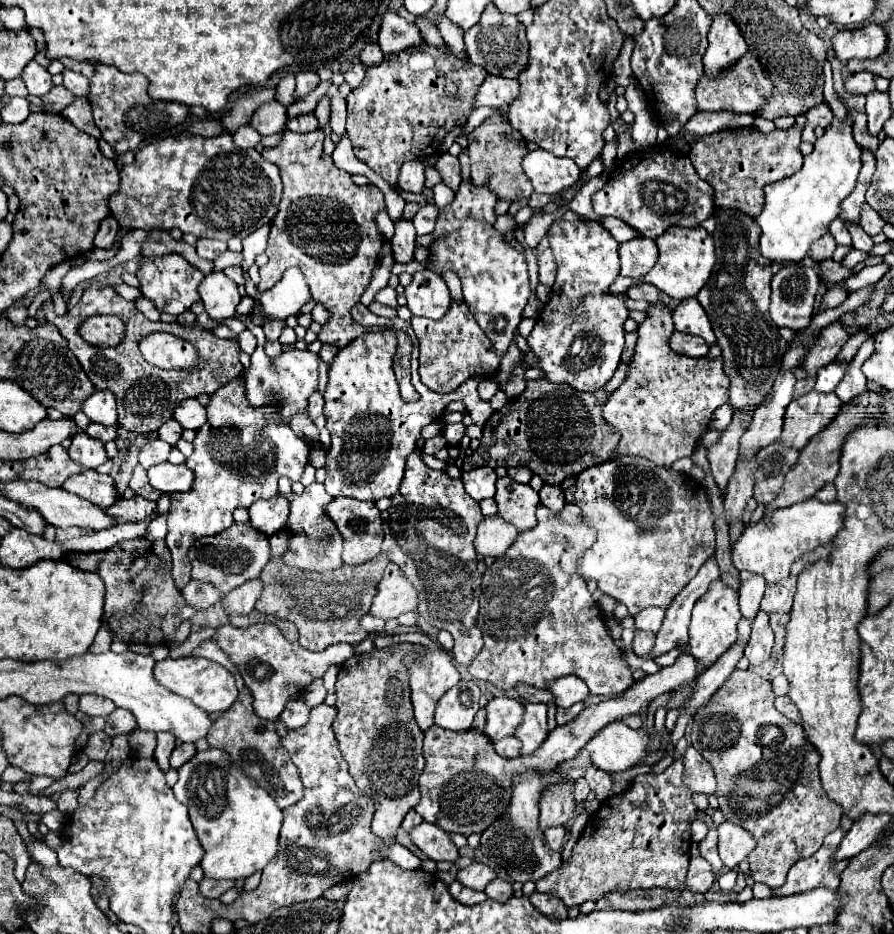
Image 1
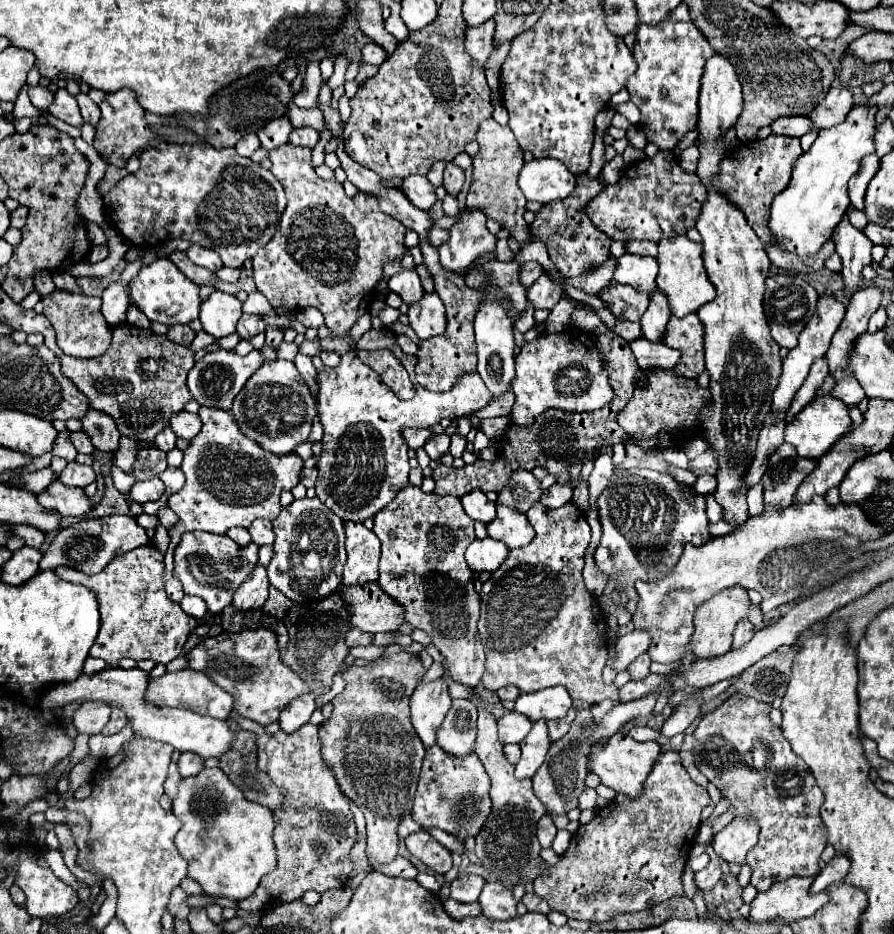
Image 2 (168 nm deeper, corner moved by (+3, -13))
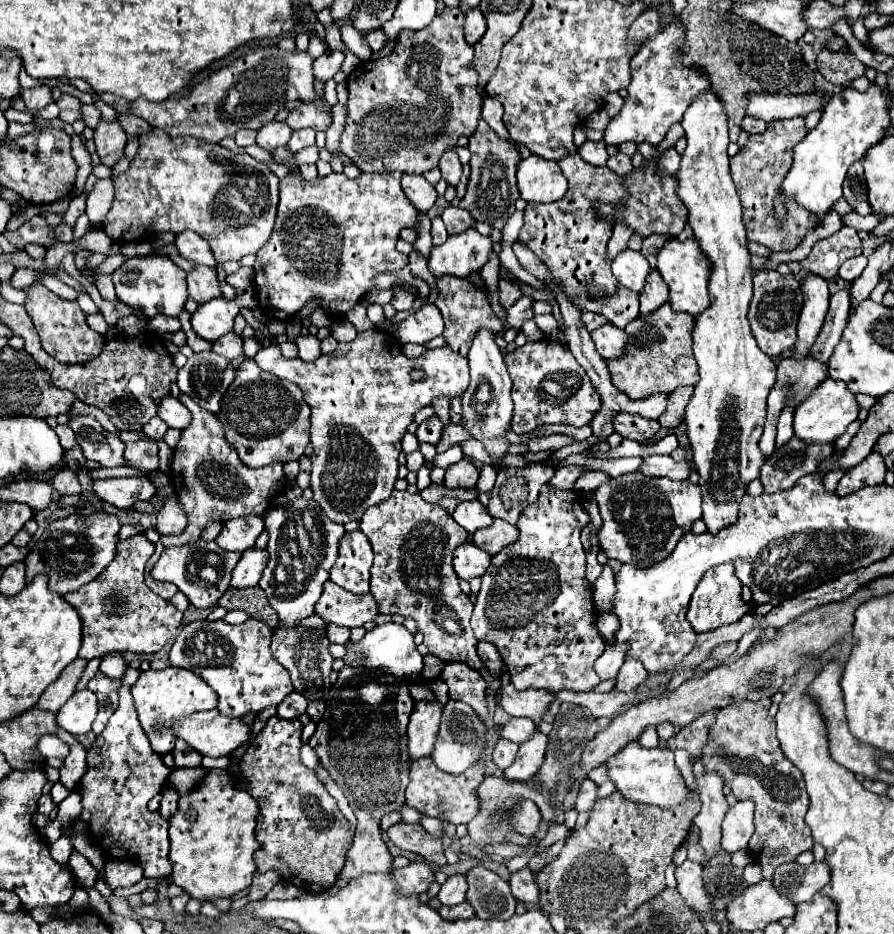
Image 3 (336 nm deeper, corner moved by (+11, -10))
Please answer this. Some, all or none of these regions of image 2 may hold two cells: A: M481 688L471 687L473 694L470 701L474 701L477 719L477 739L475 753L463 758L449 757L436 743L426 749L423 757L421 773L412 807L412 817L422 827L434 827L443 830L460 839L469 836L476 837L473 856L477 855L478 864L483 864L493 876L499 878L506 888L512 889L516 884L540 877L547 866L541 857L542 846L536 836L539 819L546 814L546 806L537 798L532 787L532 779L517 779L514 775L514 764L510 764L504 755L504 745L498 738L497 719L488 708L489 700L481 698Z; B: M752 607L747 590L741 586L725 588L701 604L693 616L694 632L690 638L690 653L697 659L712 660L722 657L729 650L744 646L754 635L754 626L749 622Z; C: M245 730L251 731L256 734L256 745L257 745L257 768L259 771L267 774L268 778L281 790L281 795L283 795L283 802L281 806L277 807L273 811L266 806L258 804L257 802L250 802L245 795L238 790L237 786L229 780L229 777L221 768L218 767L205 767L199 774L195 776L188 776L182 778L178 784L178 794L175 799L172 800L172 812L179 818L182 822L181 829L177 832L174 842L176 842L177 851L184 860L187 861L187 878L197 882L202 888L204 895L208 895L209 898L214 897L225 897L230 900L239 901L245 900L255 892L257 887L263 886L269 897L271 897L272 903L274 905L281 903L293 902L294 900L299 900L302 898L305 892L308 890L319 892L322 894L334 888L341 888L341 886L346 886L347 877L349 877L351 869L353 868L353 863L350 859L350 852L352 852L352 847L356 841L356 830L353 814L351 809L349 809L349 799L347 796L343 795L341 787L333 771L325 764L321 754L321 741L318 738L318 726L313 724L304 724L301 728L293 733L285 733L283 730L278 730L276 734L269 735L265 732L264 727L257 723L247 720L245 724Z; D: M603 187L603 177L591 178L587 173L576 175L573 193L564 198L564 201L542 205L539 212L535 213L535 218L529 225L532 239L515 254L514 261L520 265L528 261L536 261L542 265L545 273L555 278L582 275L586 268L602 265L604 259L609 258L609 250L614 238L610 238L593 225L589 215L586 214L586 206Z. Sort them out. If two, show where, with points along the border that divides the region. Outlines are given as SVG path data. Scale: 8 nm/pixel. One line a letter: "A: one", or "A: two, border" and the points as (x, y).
A: two, border (473, 753), (482, 763), (489, 778), (489, 796), (491, 801), (490, 811), (476, 837)
B: two, border (747, 619), (743, 618), (735, 627), (731, 643), (732, 648)
C: two, border (272, 811), (271, 839), (276, 863), (260, 880), (260, 884)
D: two, border (531, 240), (537, 239), (546, 247), (550, 261), (563, 276)

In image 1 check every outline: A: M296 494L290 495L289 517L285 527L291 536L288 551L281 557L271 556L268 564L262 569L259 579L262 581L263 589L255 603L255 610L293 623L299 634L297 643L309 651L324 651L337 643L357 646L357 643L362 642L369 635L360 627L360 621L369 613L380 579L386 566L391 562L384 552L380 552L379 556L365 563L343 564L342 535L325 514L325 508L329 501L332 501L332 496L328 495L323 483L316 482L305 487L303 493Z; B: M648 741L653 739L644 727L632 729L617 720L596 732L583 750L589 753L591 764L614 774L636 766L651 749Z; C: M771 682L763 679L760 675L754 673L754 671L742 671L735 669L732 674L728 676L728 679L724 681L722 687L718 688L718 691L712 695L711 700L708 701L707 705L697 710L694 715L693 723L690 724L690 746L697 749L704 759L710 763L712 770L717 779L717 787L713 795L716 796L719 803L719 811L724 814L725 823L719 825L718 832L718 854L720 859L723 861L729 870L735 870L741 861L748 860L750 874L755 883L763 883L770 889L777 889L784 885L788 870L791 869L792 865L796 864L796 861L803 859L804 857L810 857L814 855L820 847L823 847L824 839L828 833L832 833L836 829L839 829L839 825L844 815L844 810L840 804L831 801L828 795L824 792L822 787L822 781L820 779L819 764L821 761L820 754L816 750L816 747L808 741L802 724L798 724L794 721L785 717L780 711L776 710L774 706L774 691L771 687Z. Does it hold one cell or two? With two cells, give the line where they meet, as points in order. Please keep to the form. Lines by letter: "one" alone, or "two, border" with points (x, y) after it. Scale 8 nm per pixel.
A: two, border (283, 556), (283, 560), (292, 567), (317, 572), (324, 572), (343, 564)
B: one
C: two, border (725, 822), (738, 824), (755, 841), (755, 845), (747, 854), (747, 859)

